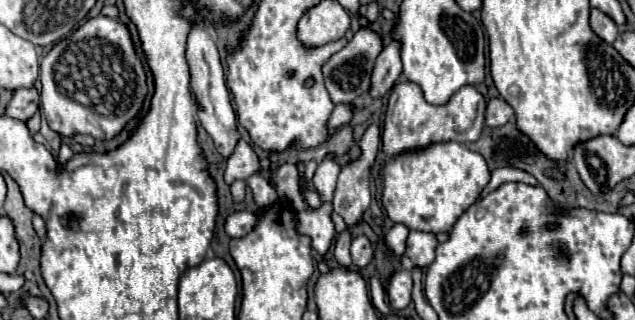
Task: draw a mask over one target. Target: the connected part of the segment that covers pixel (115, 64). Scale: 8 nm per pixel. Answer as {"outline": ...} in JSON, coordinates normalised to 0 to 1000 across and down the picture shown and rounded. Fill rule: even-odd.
{"outline":[[[145,53],[123,84],[110,116],[91,128],[85,153],[66,184],[63,203],[63,328],[66,353],[88,416],[98,428],[145,422],[154,441],[173,441],[192,416],[192,403],[224,359],[233,309],[233,222],[214,159],[202,72],[176,53]]]}

